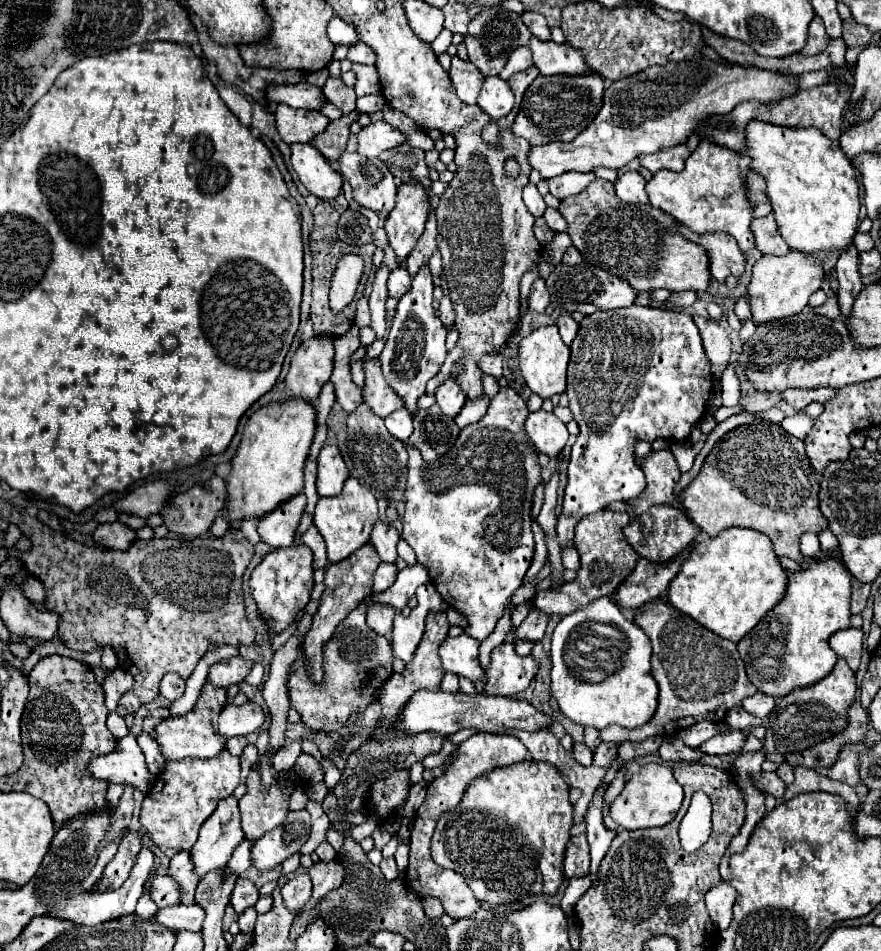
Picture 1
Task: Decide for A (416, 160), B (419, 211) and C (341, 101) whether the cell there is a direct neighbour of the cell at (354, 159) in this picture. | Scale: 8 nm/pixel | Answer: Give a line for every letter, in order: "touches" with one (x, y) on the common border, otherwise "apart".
A: touches (386, 166)
B: touches (395, 198)
C: apart

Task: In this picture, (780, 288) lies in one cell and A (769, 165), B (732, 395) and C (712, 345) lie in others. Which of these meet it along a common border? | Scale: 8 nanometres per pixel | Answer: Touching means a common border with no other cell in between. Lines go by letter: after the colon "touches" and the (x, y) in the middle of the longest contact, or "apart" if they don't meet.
A: touches (803, 253)
B: apart
C: apart

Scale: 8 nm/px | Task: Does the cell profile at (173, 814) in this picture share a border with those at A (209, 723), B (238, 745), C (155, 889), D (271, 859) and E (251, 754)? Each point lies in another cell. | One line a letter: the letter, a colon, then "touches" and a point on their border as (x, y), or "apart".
A: touches (195, 757)
B: touches (230, 752)
C: apart
D: apart
E: touches (240, 769)

